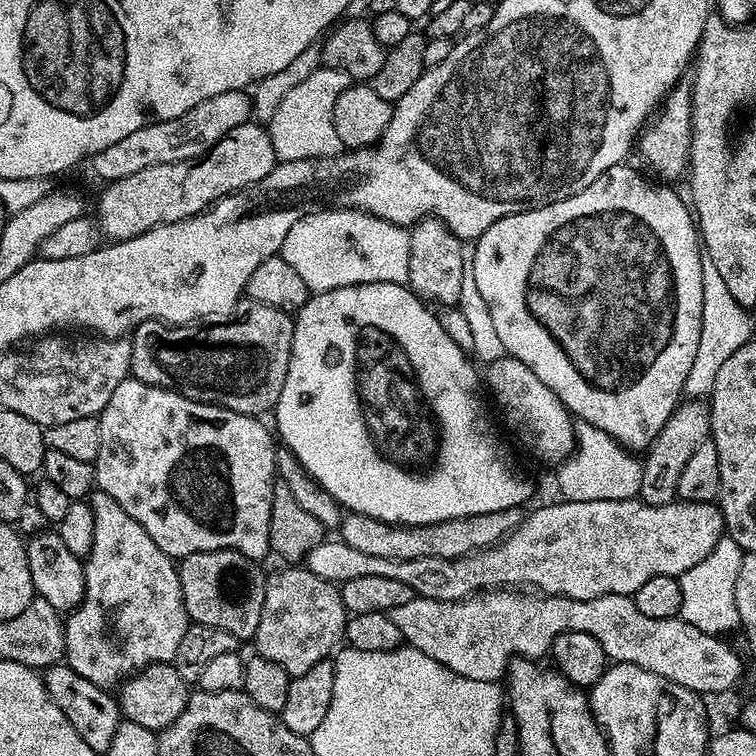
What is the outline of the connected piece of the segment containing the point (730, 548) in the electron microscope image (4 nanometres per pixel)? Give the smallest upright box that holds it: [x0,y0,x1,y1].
[678,534,744,637]

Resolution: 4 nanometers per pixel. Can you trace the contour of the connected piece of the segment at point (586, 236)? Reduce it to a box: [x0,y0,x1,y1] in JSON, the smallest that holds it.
[473,163,702,450]

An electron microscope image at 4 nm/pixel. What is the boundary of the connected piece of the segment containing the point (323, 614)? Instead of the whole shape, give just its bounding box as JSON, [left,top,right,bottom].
[254,566,350,677]

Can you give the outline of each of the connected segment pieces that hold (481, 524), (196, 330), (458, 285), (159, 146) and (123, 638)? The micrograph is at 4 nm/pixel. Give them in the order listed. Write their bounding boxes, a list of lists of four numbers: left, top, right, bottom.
[[338,508,525,560],[130,304,294,418],[408,216,462,306],[90,91,252,182],[63,490,190,689]]

